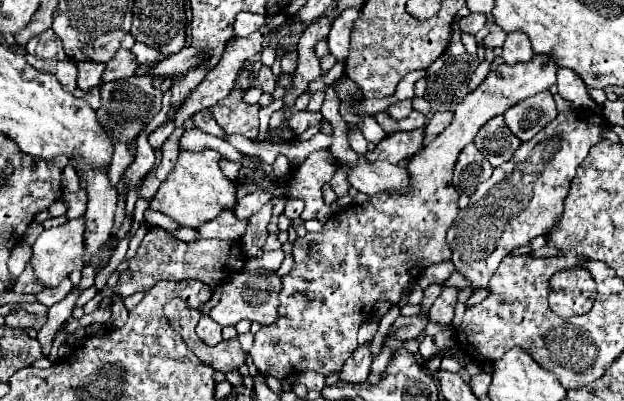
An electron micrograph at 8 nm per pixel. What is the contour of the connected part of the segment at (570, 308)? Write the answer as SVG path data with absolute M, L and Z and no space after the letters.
M586 268L556 272L550 280L550 286L550 308L554 314L562 318L586 314L594 304L596 288Z

